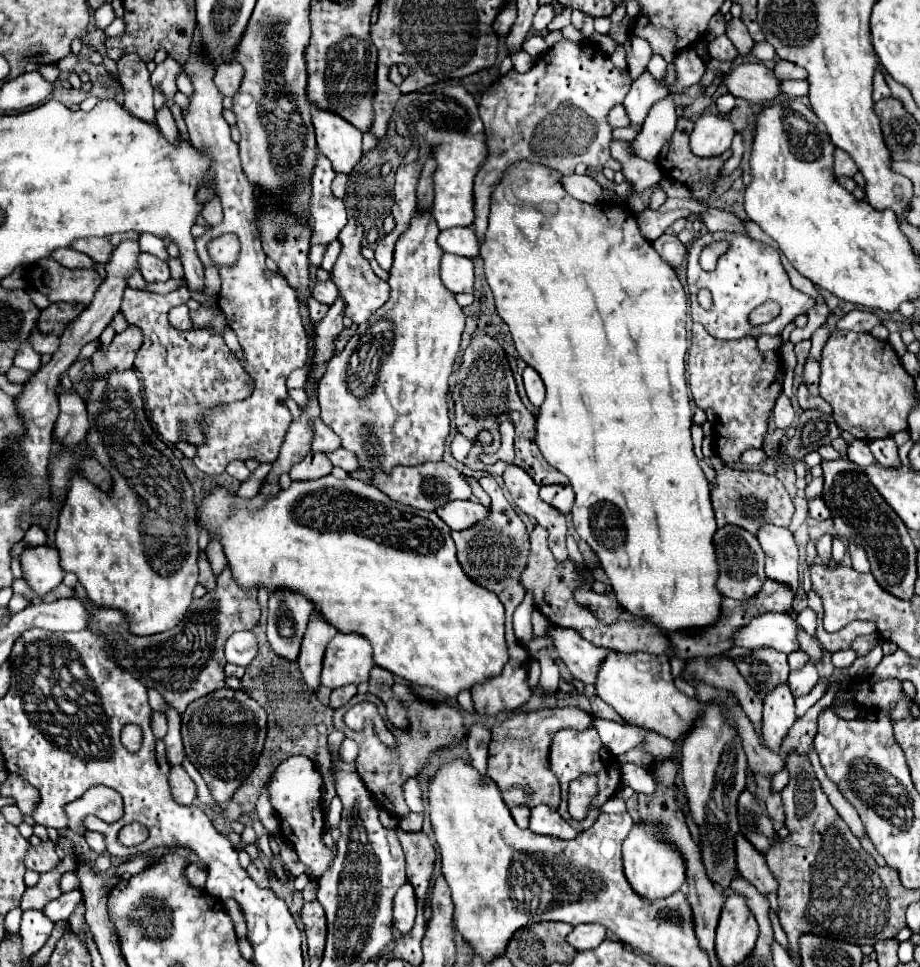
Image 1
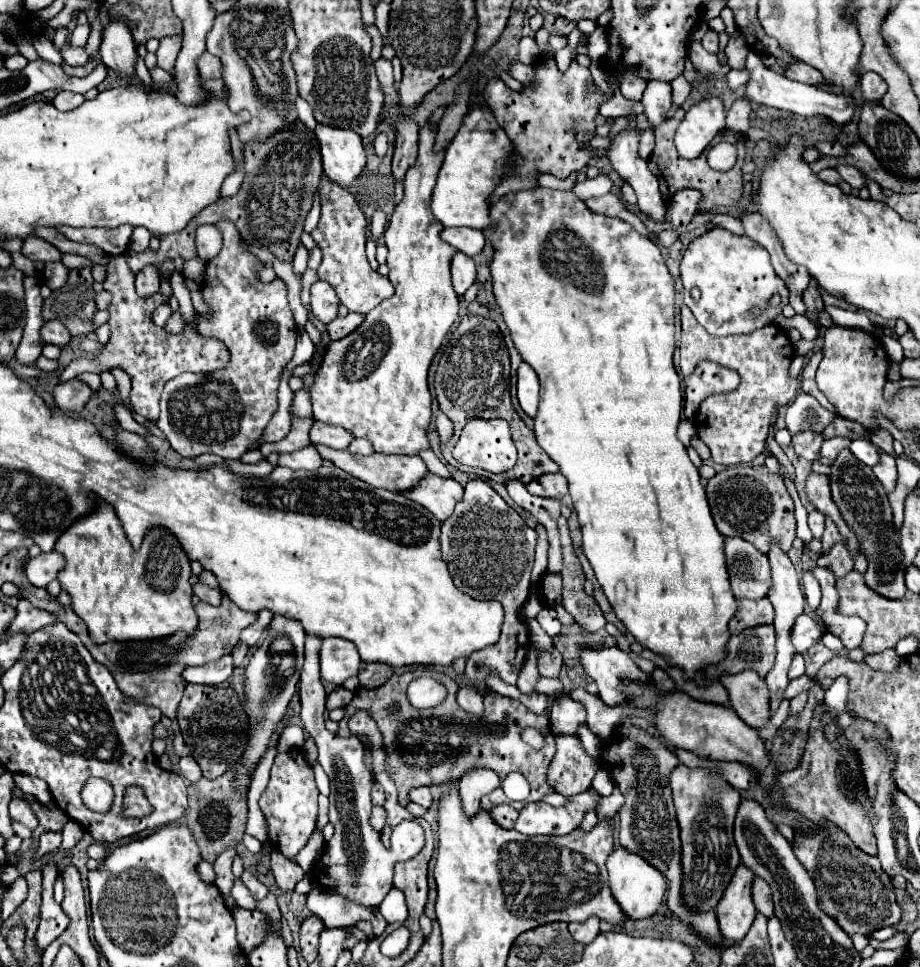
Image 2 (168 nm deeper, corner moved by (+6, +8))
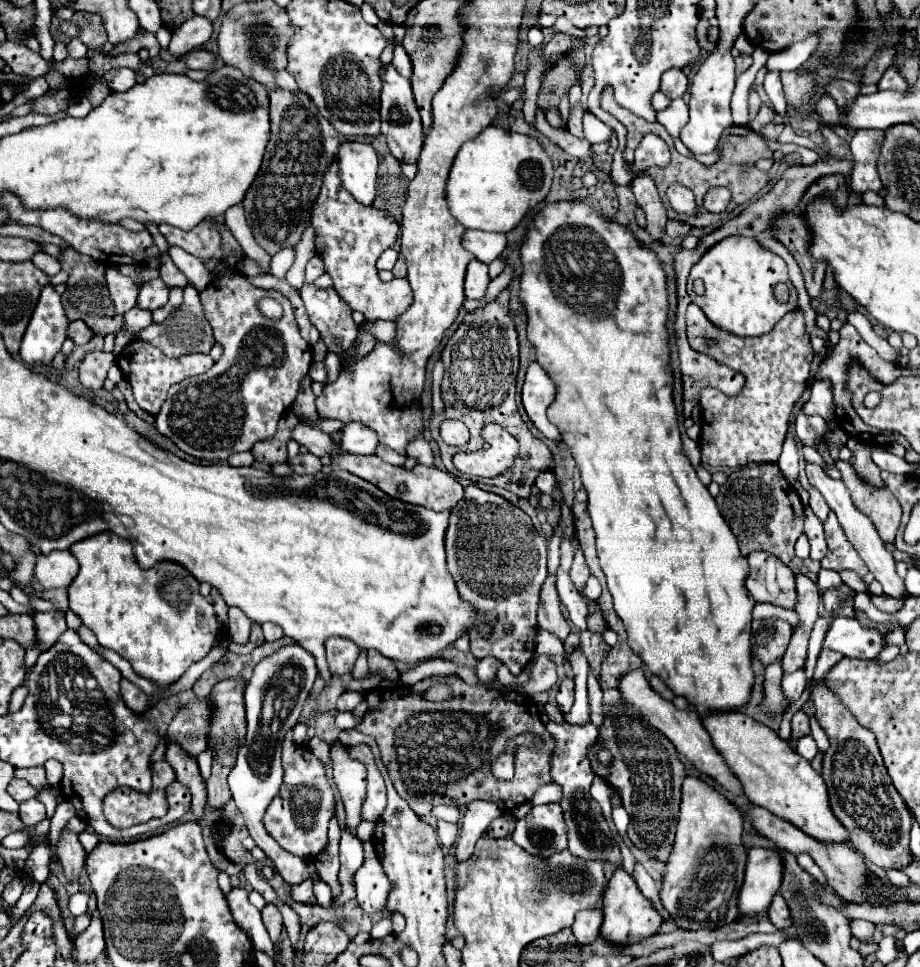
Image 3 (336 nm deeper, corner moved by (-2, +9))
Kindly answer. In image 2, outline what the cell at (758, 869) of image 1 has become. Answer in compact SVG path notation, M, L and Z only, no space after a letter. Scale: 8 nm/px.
M756 878L754 880L754 888L752 888L752 896L754 896L754 904L758 908L760 914L764 914L766 918L772 918L774 916L774 908L772 908L772 894L770 894L770 888L764 880Z

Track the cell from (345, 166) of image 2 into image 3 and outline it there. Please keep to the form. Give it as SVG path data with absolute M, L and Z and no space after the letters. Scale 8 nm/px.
M342 141L336 161L346 191L350 191L362 205L372 205L378 169L374 147L364 141Z

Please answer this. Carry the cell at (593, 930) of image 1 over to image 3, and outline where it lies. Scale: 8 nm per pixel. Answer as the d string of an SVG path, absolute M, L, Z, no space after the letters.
M590 909L590 911L580 911L576 915L576 921L572 925L572 931L578 939L578 943L594 943L600 937L600 927L602 927L602 911L600 909Z

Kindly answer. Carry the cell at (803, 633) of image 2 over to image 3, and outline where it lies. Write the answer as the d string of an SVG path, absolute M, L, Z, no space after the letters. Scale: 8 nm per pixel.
M836 617L830 621L822 647L846 657L874 659L882 651L882 637L876 629L862 627L856 619Z

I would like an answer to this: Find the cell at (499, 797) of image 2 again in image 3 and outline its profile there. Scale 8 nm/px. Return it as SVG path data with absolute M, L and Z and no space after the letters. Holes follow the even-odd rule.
M448 675L448 677L428 677L418 681L416 685L394 685L398 689L380 689L378 695L370 693L366 697L368 701L368 711L364 713L360 725L356 731L364 735L372 735L380 747L382 761L388 767L390 779L402 799L412 807L412 811L420 817L432 811L434 805L438 803L454 803L456 807L464 807L474 799L484 799L496 803L502 811L510 811L526 801L532 799L536 789L540 785L550 783L550 757L552 757L552 747L556 747L552 735L548 735L544 723L540 723L540 713L536 703L522 693L504 693L504 691L486 691L486 689L474 689L466 685L458 675ZM436 681L446 681L454 689L454 697L444 703L428 703L422 699L422 691L426 691L432 683ZM522 731L536 731L544 737L546 745L544 749L536 751L530 747L516 747L514 749L514 759L518 759L518 771L514 779L502 781L492 775L492 759L498 759L510 739L520 735Z

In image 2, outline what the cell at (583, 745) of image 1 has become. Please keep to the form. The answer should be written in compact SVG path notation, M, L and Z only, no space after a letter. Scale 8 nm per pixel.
M568 692L556 696L550 706L552 734L576 734L578 726L586 720L586 710L580 702L572 700Z

